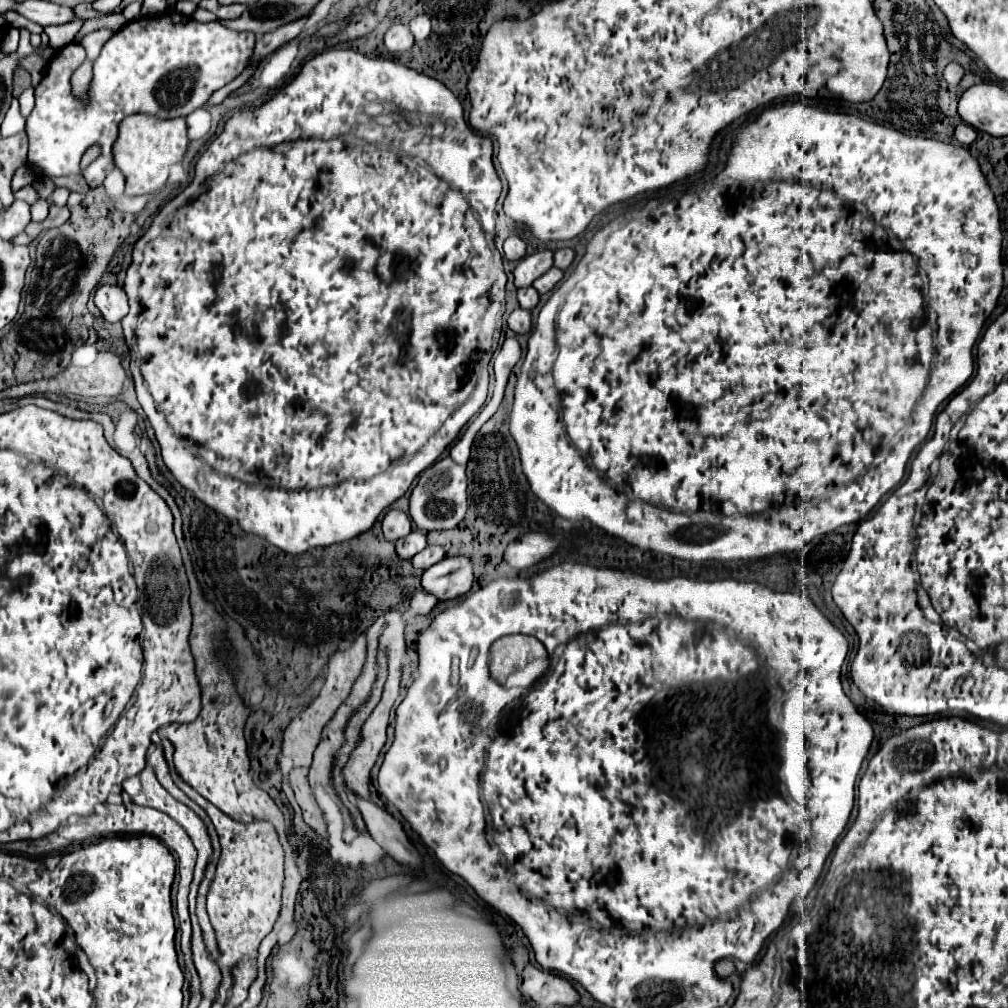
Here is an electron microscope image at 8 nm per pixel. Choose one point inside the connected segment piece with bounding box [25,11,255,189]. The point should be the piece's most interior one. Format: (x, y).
(168, 65)

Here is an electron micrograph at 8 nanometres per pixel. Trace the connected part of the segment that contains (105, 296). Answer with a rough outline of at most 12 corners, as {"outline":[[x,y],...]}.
{"outline":[[103,285],[95,305],[109,323],[119,323],[129,313],[121,287]]}

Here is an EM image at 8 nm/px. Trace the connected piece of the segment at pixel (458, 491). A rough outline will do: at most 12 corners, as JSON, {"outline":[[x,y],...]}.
{"outline":[[445,457],[419,475],[409,515],[453,529],[467,511],[463,465]]}

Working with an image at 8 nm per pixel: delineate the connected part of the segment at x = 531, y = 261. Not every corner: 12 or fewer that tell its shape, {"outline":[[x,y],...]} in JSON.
{"outline":[[549,249],[525,255],[513,275],[529,287],[553,265]]}

